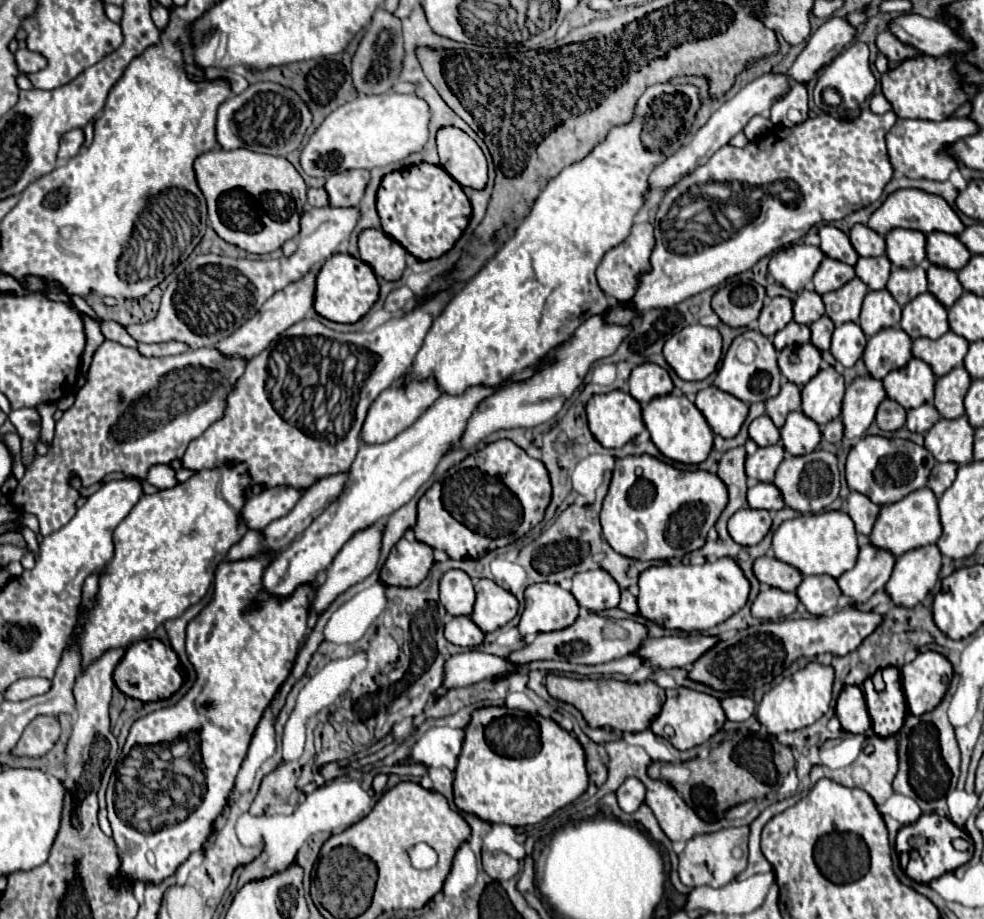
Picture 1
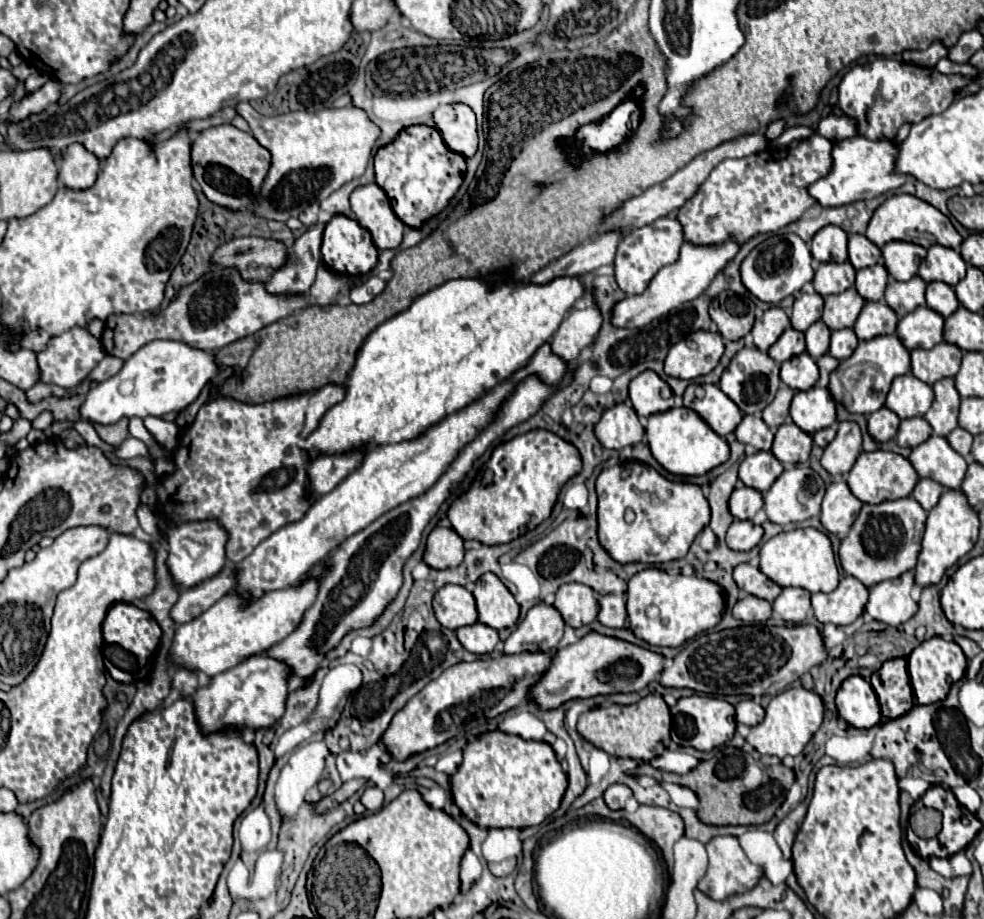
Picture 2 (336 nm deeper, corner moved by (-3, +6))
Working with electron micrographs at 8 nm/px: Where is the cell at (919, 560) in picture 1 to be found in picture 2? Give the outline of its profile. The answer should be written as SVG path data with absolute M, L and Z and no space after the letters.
M913 570L901 574L901 578L879 582L869 590L869 602L865 612L889 626L899 626L907 622L919 610L919 604L911 598L913 586Z

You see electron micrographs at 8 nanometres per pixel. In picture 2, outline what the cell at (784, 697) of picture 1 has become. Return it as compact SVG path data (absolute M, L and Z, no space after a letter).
M803 686L797 688L787 688L785 692L777 694L767 710L765 710L765 720L757 726L751 728L747 742L759 752L759 754L769 754L769 756L797 756L805 744L811 740L811 736L817 732L817 728L823 722L823 700L815 690L807 690Z

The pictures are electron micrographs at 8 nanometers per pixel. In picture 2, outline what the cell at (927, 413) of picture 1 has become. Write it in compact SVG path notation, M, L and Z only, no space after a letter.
M913 416L913 418L901 420L897 442L899 442L899 446L915 448L921 442L925 442L931 434L933 434L933 428L929 426L929 422L925 422L923 416Z

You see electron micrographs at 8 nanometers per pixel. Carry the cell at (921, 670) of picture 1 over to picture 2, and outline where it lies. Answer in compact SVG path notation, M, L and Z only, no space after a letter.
M939 636L925 640L923 644L919 644L907 658L907 668L909 668L909 678L911 678L911 686L915 692L915 698L919 704L933 704L939 700L945 700L949 688L953 682L957 682L967 668L967 658L963 654L963 650L955 644L955 642L947 642Z

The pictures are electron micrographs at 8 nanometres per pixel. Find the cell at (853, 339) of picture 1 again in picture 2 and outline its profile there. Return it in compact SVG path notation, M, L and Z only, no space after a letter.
M851 328L849 330L835 330L831 334L829 354L837 360L845 360L845 358L849 358L849 354L853 354L857 344L859 344L859 340Z

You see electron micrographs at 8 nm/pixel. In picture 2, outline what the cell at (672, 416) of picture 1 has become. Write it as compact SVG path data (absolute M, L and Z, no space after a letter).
M685 406L651 414L647 418L645 434L647 434L647 442L653 456L671 474L701 476L729 458L727 440L715 434L711 426L695 410L689 410Z

